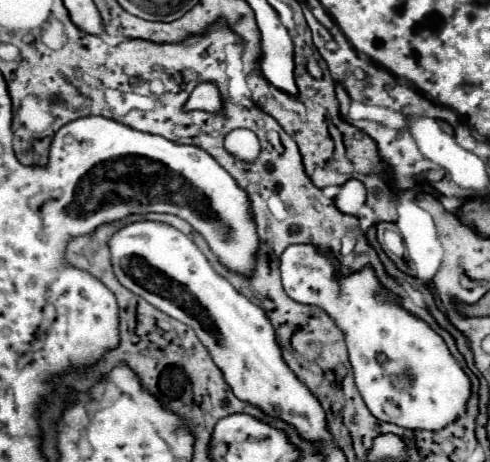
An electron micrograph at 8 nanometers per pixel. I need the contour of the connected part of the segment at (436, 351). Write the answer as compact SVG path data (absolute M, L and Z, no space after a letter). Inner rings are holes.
M289 245L283 253L283 287L297 303L317 305L325 309L345 333L349 361L355 373L355 385L367 409L385 423L395 423L405 429L443 429L465 413L465 403L471 395L471 383L459 363L449 353L445 341L421 319L399 305L399 299L375 299L373 291L379 281L371 267L353 273L349 279L335 279L337 261L321 255L313 245Z

